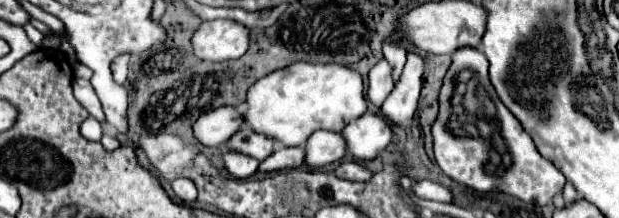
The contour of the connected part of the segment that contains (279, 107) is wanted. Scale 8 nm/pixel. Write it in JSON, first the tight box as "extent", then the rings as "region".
{"extent":[243,63,367,147],"region":[[[293,63],[277,69],[259,79],[247,91],[247,111],[243,121],[255,133],[275,139],[285,147],[299,147],[307,141],[307,135],[317,129],[339,133],[351,119],[361,117],[367,111],[363,97],[363,79],[357,71],[339,65],[311,65]]]}

